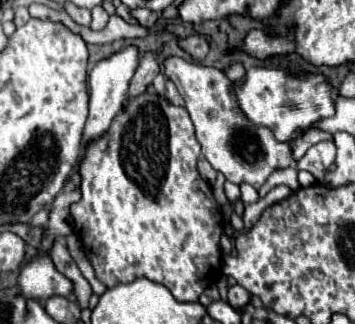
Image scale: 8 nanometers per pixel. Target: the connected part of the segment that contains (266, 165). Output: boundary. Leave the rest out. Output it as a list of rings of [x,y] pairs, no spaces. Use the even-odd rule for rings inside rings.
[[[167,57],[161,65],[165,77],[175,83],[185,99],[185,107],[195,125],[195,135],[201,143],[203,157],[213,165],[213,169],[221,171],[227,181],[237,185],[249,183],[259,189],[273,171],[293,165],[293,141],[277,141],[271,129],[253,125],[245,113],[237,109],[237,101],[233,101],[233,89],[229,89],[231,81],[223,71],[185,61],[181,57]]]

